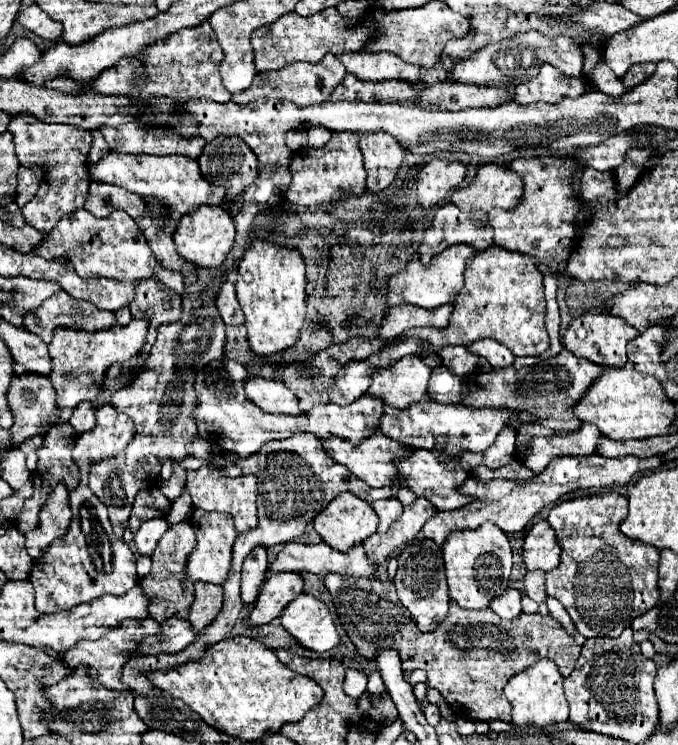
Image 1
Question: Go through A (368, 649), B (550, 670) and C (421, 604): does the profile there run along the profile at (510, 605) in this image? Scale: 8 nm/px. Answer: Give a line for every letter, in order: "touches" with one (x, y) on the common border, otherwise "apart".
A: touches (501, 617)
B: apart
C: apart

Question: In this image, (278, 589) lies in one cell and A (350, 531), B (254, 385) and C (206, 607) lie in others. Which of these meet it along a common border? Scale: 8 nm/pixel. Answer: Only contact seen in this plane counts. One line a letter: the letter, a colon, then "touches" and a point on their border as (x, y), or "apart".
A: apart
B: apart
C: apart

